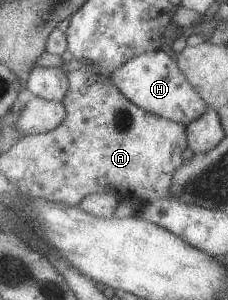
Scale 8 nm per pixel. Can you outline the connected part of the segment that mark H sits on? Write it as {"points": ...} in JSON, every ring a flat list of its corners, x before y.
{"points":[[159,49,126,60,107,78,116,86,116,90,137,108,184,126,206,112,206,102,190,87,189,82,186,82,184,74,176,66,175,58]]}

